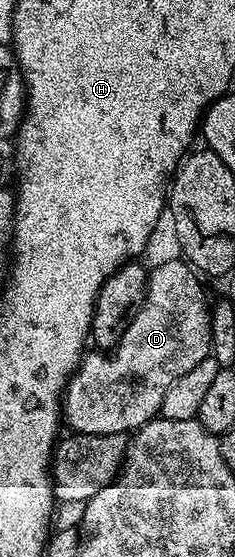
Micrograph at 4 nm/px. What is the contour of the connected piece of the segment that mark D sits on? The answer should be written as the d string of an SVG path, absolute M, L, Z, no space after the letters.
M182 258L167 259L160 267L151 267L147 276L147 292L143 294L143 302L139 304L134 317L131 319L130 325L125 329L125 333L121 337L121 341L116 345L114 351L106 355L98 349L91 349L84 354L79 360L79 367L71 375L71 380L67 383L67 390L63 392L61 400L61 415L71 426L72 432L80 435L104 435L105 433L117 433L118 435L127 435L134 433L159 415L161 409L161 401L165 397L165 393L173 385L173 381L177 381L177 377L185 377L185 373L189 373L189 369L194 369L196 365L201 365L201 361L209 358L211 353L211 307L209 299L207 303L207 295L203 292L203 287L199 284L200 276Z

